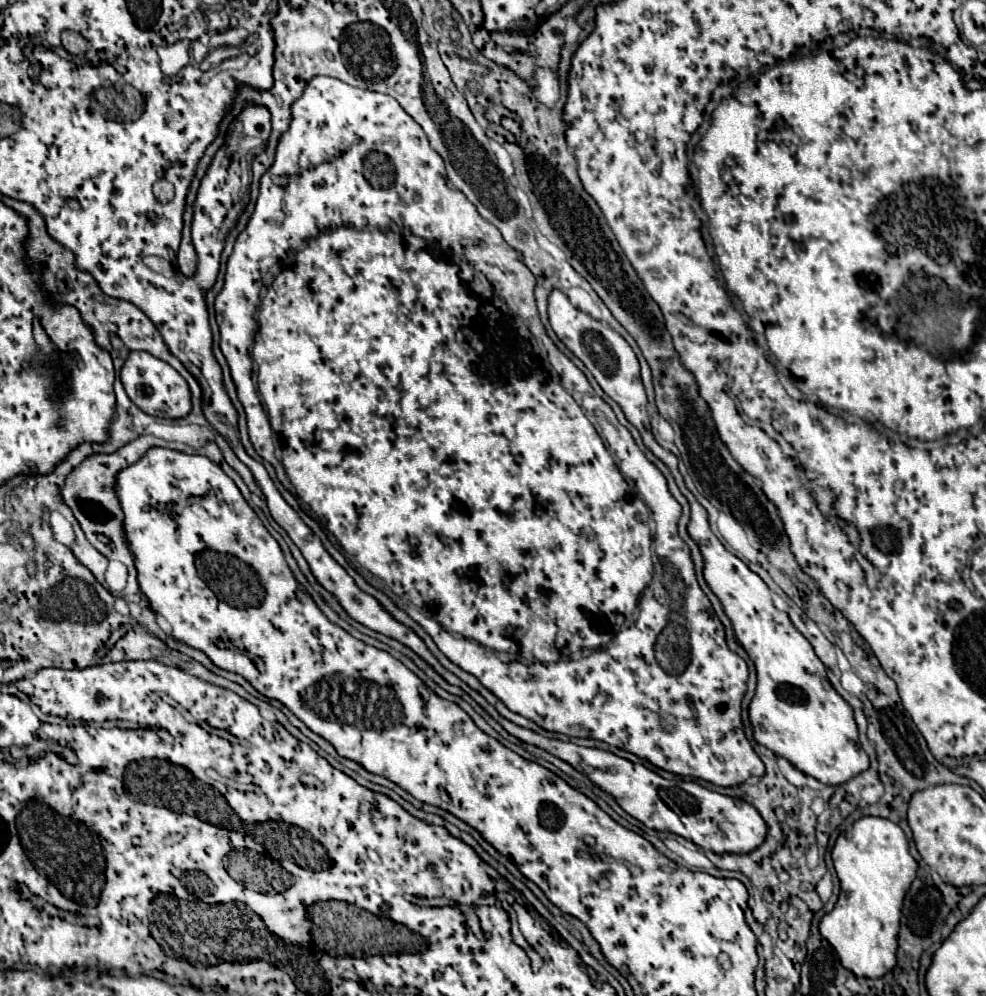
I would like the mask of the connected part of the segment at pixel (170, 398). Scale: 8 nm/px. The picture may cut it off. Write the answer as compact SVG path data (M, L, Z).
M130 352L128 360L124 362L124 368L120 372L120 380L124 384L124 390L128 398L150 416L160 418L184 418L190 412L190 392L188 384L184 384L184 378L164 360L152 356L150 352Z

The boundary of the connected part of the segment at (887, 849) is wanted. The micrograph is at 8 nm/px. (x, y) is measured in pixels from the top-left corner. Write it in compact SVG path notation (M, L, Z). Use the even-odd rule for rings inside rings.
M862 816L842 832L832 848L832 860L836 874L840 878L840 898L832 912L824 914L820 920L820 934L832 944L836 950L842 966L850 972L854 972L858 978L880 978L886 972L890 972L896 964L896 936L898 936L898 924L900 924L900 912L904 894L910 888L912 880L916 878L918 864L912 858L908 850L908 840L904 830L894 824L888 818L878 816Z

